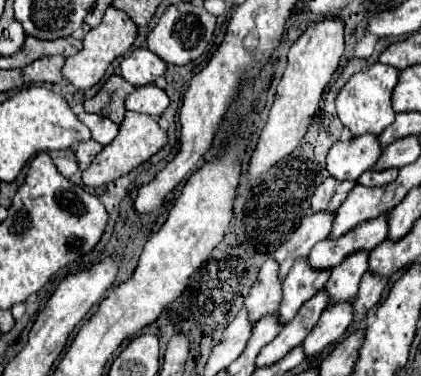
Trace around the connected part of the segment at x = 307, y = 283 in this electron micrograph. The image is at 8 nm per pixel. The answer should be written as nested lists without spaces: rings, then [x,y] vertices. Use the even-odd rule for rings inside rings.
[[[306,259],[296,263],[296,267],[292,267],[288,277],[282,281],[284,297],[282,297],[282,303],[278,309],[280,325],[286,325],[288,321],[292,321],[294,315],[300,311],[300,307],[310,297],[314,297],[318,291],[324,289],[328,275],[330,275],[330,271],[312,271],[312,267],[308,267]]]

